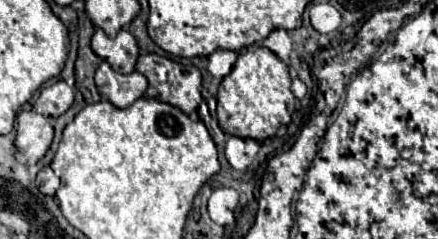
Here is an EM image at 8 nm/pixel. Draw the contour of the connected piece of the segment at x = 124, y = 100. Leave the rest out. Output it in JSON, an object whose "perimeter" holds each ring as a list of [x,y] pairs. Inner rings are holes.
{"perimeter":[[[104,61],[96,69],[96,87],[98,87],[98,93],[104,95],[114,107],[126,109],[128,105],[132,105],[136,99],[144,95],[148,81],[138,71],[130,75],[122,75]]]}

